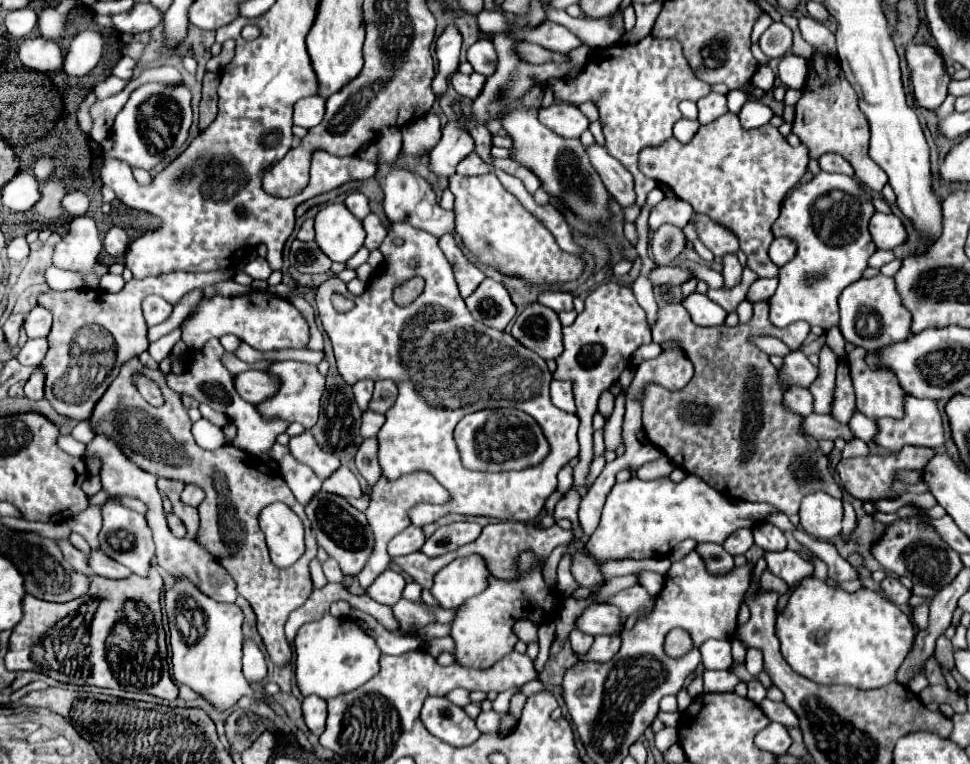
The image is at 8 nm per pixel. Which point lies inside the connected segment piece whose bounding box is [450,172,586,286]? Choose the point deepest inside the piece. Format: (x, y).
(493, 225)

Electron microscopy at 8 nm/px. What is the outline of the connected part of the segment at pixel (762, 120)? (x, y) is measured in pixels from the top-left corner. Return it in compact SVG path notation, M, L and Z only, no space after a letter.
M748 100L748 102L742 106L742 110L740 110L738 116L740 116L742 128L750 130L750 128L760 128L760 126L768 124L770 118L774 116L774 112L772 112L766 104L762 104L762 102L758 102L758 100Z

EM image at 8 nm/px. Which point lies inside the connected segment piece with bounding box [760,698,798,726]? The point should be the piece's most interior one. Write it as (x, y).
(781, 713)

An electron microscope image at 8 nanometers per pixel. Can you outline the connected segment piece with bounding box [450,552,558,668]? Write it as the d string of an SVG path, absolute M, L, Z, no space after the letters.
M530 552L520 554L520 572L522 578L518 582L502 582L498 578L490 578L488 588L464 602L452 620L452 632L450 636L456 642L454 656L458 664L468 668L490 668L496 660L500 660L504 654L514 650L516 634L512 632L512 624L520 618L528 618L534 624L542 624L544 620L552 620L558 610L556 596L546 590L540 574L540 566L534 568L534 556Z

